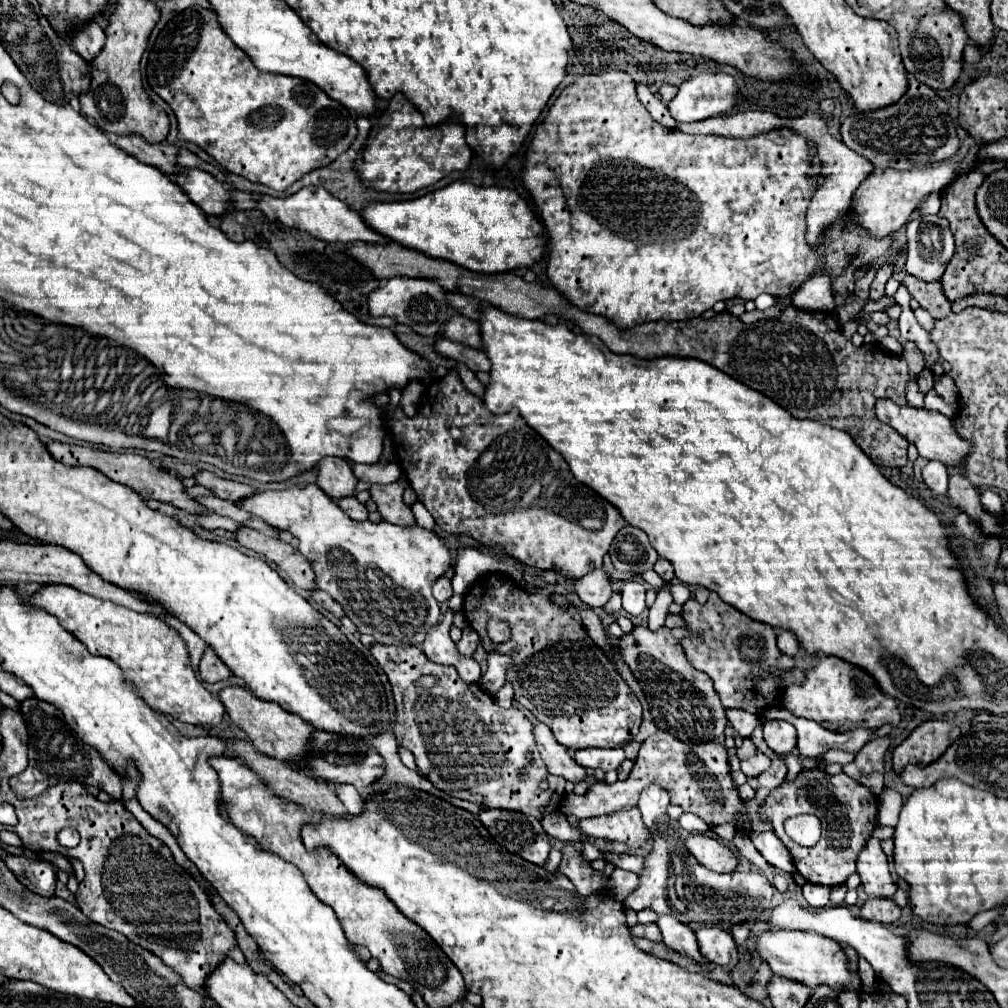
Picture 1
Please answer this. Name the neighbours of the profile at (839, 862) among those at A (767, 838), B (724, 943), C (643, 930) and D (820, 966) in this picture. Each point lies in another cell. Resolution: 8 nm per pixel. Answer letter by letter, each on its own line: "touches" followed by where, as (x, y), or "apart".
A: touches (785, 847)
B: apart
C: apart
D: apart

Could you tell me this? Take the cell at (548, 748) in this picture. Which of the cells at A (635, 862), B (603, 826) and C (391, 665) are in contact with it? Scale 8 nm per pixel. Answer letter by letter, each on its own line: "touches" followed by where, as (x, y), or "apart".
A: apart
B: apart
C: touches (542, 759)

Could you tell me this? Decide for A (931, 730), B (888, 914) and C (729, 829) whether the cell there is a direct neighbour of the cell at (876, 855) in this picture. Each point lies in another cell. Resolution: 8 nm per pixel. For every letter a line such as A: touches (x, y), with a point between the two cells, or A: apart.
A: apart
B: touches (881, 897)
C: apart

